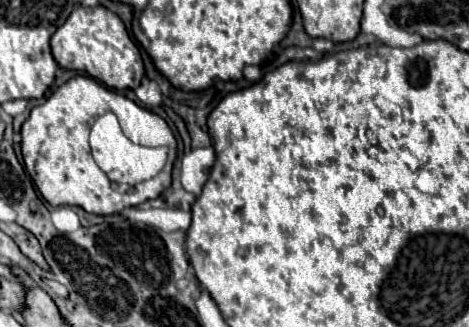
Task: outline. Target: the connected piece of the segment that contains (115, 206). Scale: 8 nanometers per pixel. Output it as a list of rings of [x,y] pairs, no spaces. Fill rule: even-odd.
[[[74,76],[62,84],[44,104],[32,108],[28,120],[22,126],[22,156],[28,174],[36,182],[36,188],[52,206],[82,206],[92,214],[114,214],[128,206],[138,206],[146,200],[158,198],[162,190],[170,186],[172,164],[176,160],[176,138],[170,126],[158,114],[140,108],[126,96],[108,90],[90,76]],[[104,112],[116,114],[124,134],[136,144],[168,148],[168,162],[154,178],[136,186],[112,184],[110,188],[110,180],[94,162],[88,144],[90,126]]]

